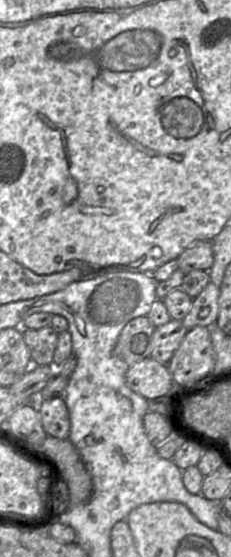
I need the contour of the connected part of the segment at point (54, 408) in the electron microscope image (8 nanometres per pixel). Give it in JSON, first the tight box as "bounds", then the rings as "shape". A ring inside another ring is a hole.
{"bounds":[40,396,71,439],"shape":[[[63,396],[44,400],[40,410],[42,426],[47,435],[68,439],[71,422],[69,411]]]}

